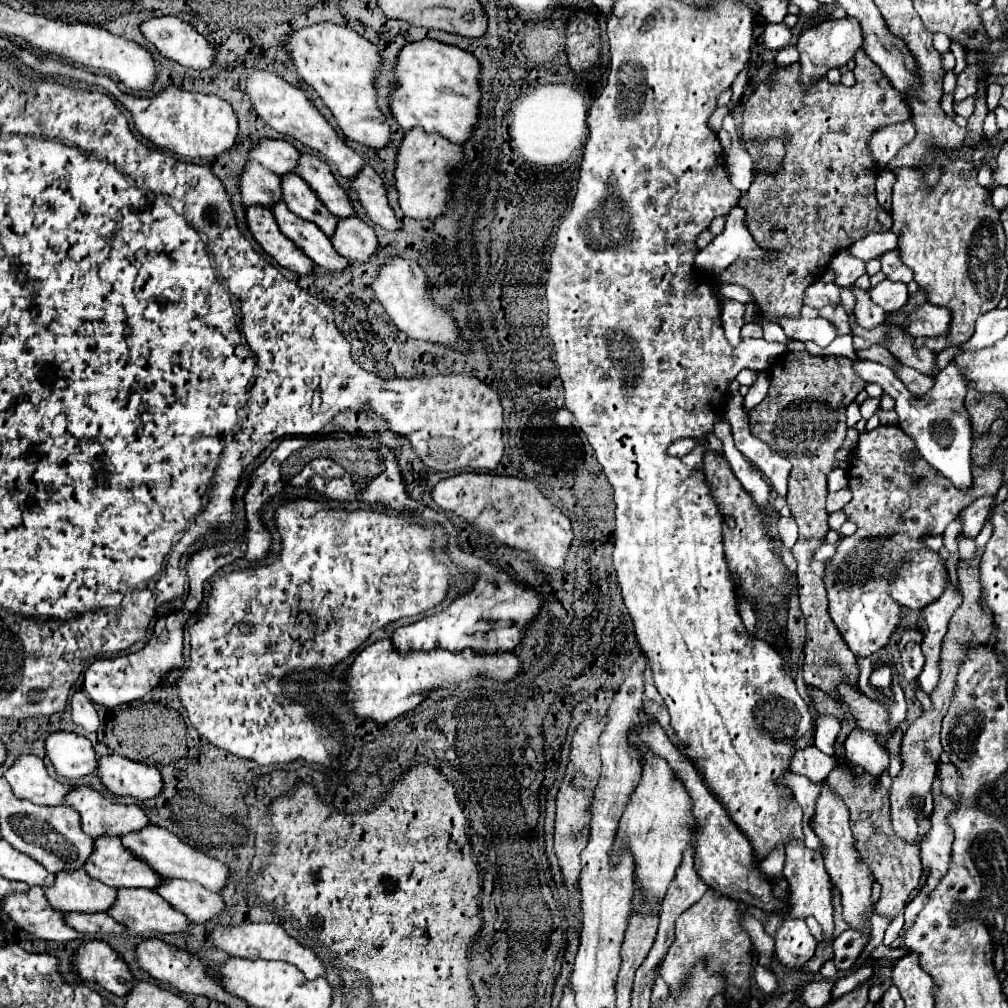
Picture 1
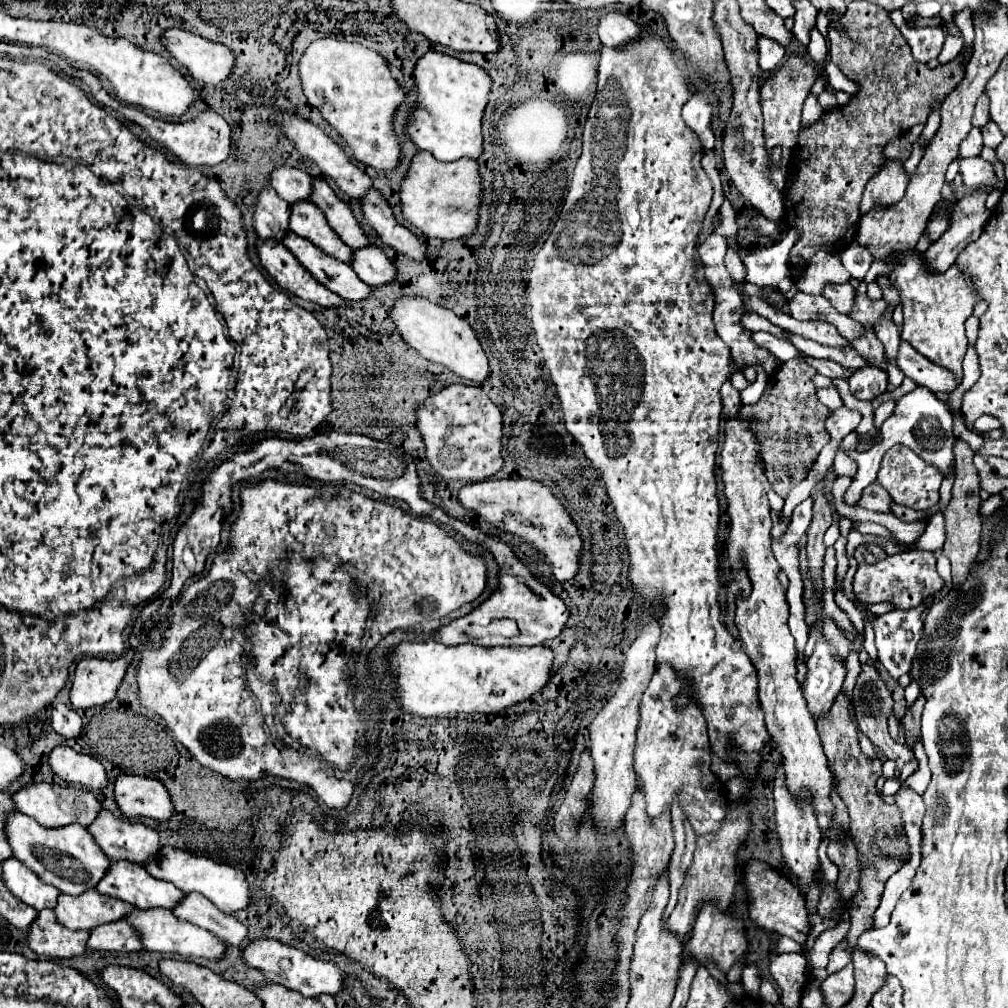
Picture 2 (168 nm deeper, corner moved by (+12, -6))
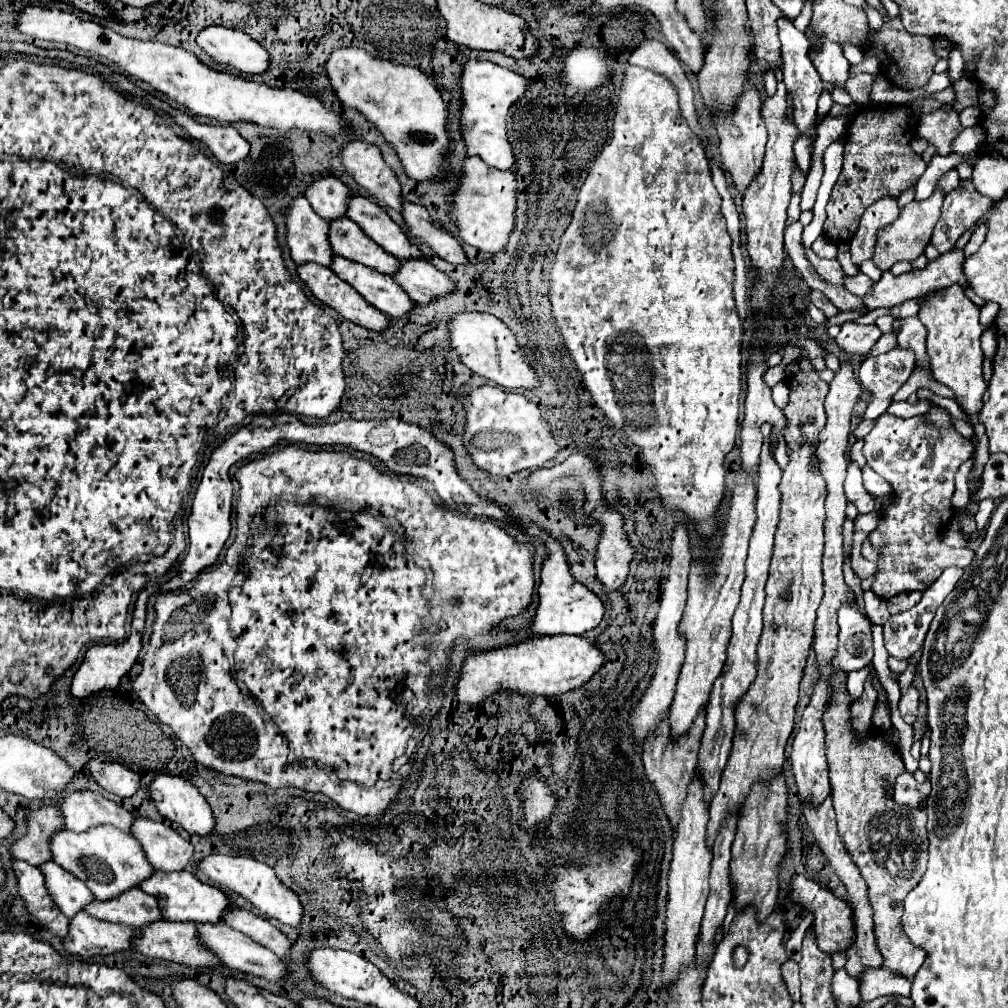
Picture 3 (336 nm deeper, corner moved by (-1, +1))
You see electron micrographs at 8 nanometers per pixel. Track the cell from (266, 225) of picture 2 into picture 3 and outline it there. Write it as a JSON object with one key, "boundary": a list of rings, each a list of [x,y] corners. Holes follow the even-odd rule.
{"boundary":[[[298,196],[298,200],[286,208],[286,228],[286,244],[296,264],[318,262],[330,266],[332,248],[328,242],[328,222],[312,210],[304,196]]]}

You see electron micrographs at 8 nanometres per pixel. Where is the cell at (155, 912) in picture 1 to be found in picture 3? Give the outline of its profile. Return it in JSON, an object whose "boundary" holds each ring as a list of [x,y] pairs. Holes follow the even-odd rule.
{"boundary":[[[224,922],[222,924],[196,924],[196,932],[198,932],[200,944],[206,946],[208,952],[214,952],[214,956],[218,956],[220,962],[224,962],[228,968],[236,968],[236,970],[242,970],[254,976],[262,976],[270,982],[278,982],[282,976],[286,976],[286,968],[280,964],[280,958],[272,950],[260,946],[246,934],[226,926]]]}

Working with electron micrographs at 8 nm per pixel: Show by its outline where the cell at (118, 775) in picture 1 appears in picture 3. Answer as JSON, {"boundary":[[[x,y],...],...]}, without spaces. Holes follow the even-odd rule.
{"boundary":[[[156,776],[150,782],[150,800],[164,818],[178,822],[190,834],[206,836],[214,828],[214,816],[208,802],[180,776]]]}

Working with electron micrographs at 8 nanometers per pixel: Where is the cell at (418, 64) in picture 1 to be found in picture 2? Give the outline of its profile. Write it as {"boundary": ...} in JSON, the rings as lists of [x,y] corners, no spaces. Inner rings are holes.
{"boundary":[[[429,51],[415,67],[415,81],[419,89],[419,107],[413,111],[407,129],[417,147],[429,151],[439,161],[455,161],[465,155],[479,159],[483,153],[481,119],[491,95],[489,73],[479,65]]]}

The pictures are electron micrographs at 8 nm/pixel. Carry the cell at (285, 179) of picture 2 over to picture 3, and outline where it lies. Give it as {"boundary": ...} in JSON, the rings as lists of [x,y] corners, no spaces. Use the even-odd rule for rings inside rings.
{"boundary":[[[322,176],[322,178],[314,180],[314,184],[308,184],[306,192],[304,192],[304,196],[312,204],[314,212],[318,216],[322,216],[324,220],[344,216],[350,194],[352,194],[352,190],[334,176]]]}

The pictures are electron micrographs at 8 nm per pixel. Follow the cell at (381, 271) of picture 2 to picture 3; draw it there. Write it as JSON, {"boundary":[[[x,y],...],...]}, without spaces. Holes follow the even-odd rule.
{"boundary":[[[400,260],[402,268],[398,268],[398,276],[392,276],[398,286],[418,304],[432,302],[434,298],[454,290],[454,284],[436,270],[428,260]]]}

